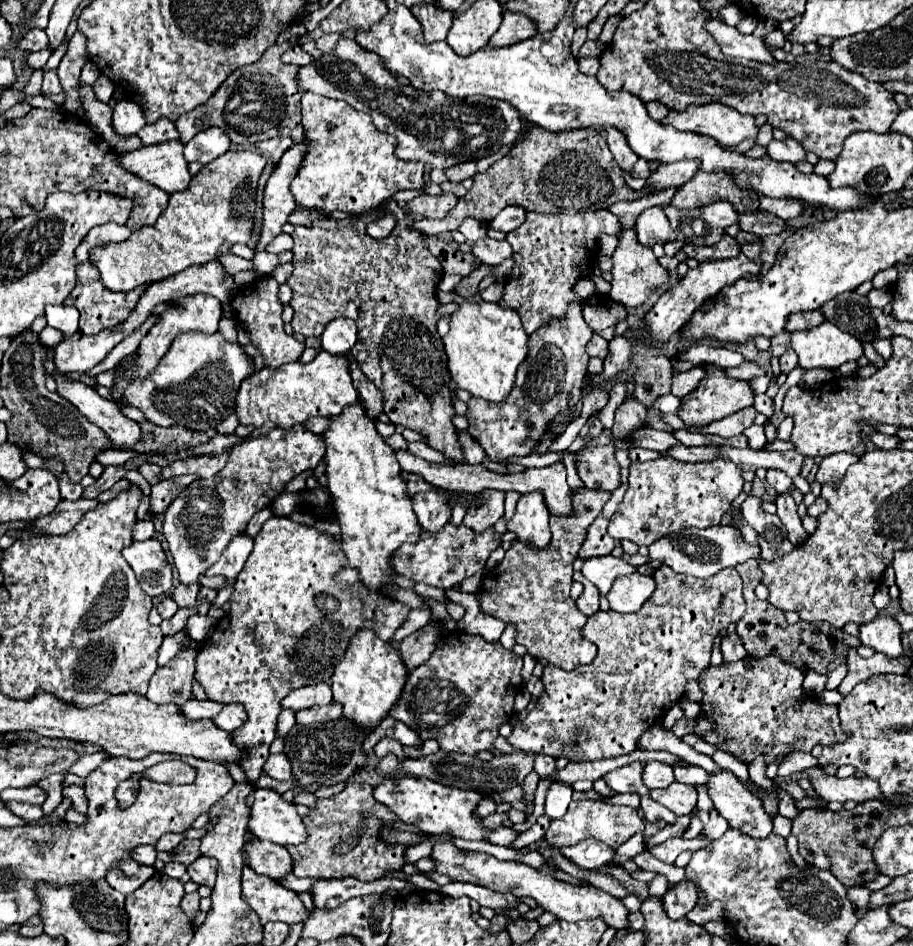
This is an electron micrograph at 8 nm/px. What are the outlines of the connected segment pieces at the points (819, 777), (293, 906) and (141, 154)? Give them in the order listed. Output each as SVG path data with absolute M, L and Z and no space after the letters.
M821 766L809 768L805 770L809 774L809 780L813 784L813 790L825 800L825 802L847 802L847 800L855 800L855 802L865 802L865 800L881 800L881 792L877 788L877 782L873 778L837 778L837 776L829 776L823 772Z
M243 866L243 900L259 914L261 924L287 922L291 926L307 918L307 910L293 890L259 876L249 866Z
M179 140L127 152L121 156L121 162L133 174L141 176L149 184L163 188L169 194L189 188L189 162L183 156L183 144Z

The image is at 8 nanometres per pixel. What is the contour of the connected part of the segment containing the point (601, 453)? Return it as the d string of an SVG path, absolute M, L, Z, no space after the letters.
M597 446L577 456L577 472L583 484L591 490L609 490L613 492L619 486L619 470L621 466L615 460L615 446Z

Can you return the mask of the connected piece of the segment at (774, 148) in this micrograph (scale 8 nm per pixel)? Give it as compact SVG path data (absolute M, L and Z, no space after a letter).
M787 138L783 142L779 140L771 140L769 146L767 146L767 154L773 158L773 160L785 160L785 162L791 162L791 164L797 164L801 160L805 160L805 148L793 140L793 138Z

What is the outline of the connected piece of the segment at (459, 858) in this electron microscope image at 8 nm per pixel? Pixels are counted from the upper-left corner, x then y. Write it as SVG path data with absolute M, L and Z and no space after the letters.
M451 840L447 842L437 842L433 844L431 850L431 860L435 862L435 872L449 876L453 882L473 882L479 886L485 886L489 890L495 892L511 892L513 896L529 896L535 898L535 902L555 914L559 920L567 920L567 922L579 922L579 920L589 920L589 918L605 918L605 922L617 930L627 926L627 908L623 906L621 900L613 898L611 894L607 894L601 888L595 886L573 886L569 882L561 882L553 876L545 876L539 870L523 864L523 862L501 862L491 854L483 854L483 852L469 852L469 850L461 850L457 848Z

